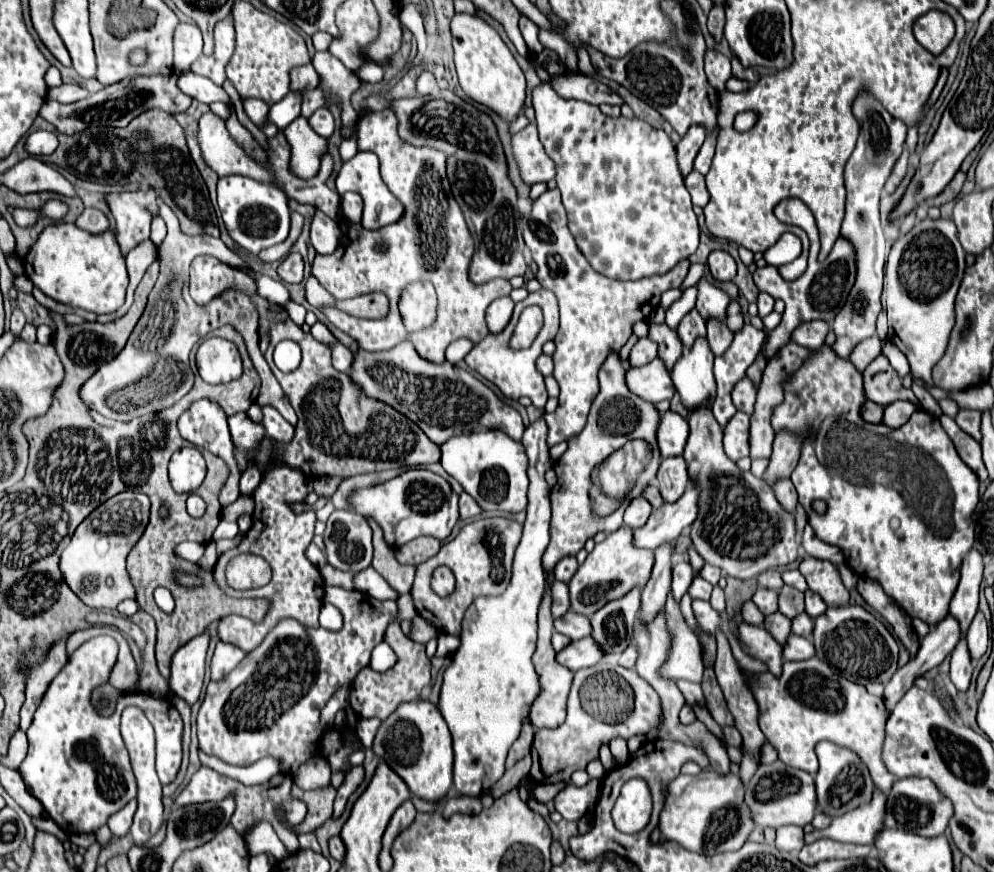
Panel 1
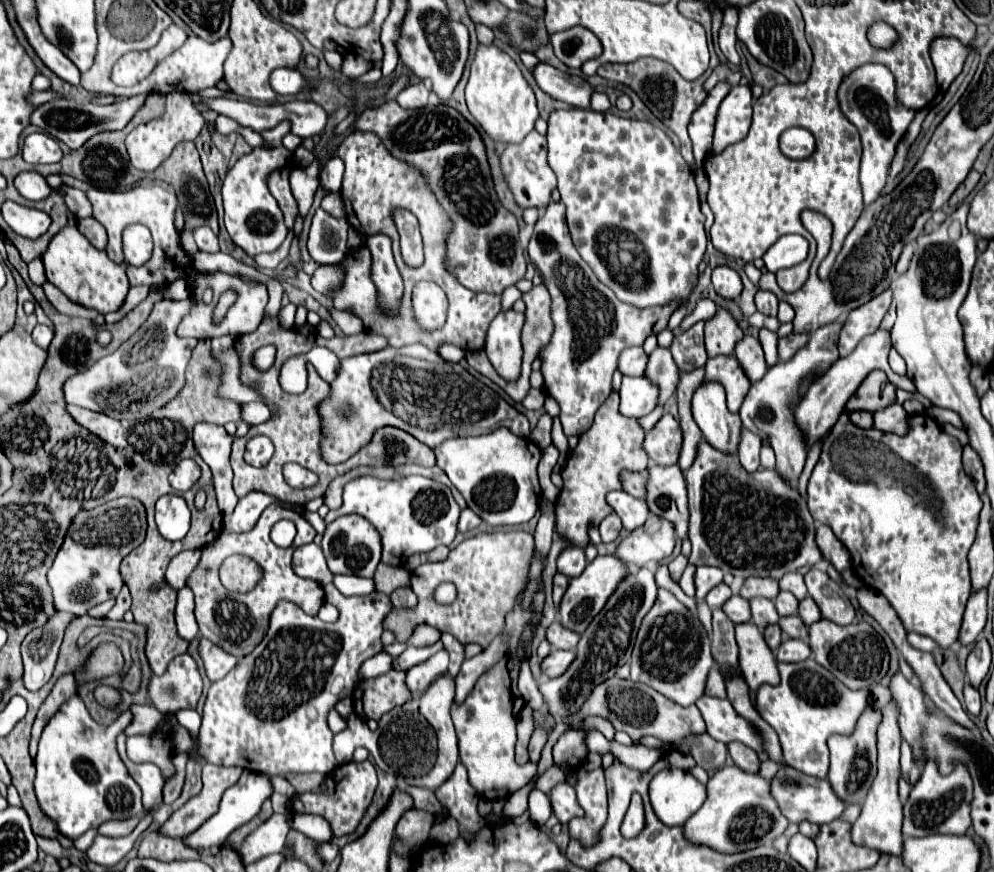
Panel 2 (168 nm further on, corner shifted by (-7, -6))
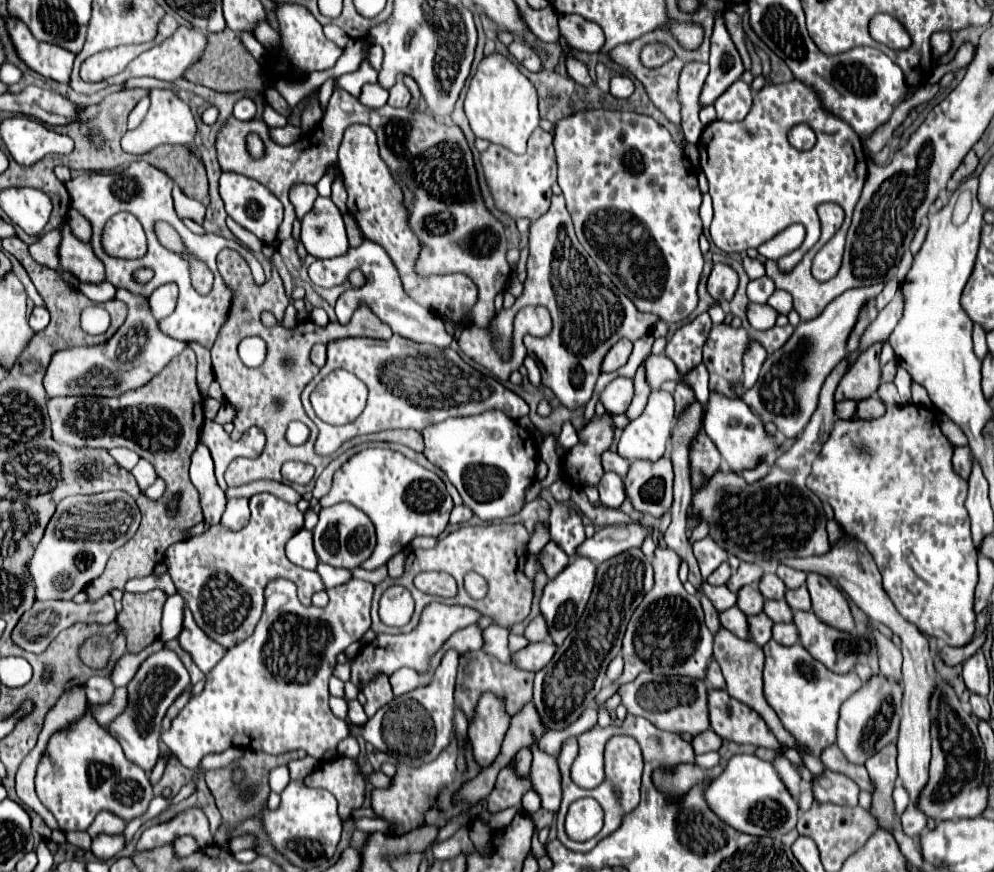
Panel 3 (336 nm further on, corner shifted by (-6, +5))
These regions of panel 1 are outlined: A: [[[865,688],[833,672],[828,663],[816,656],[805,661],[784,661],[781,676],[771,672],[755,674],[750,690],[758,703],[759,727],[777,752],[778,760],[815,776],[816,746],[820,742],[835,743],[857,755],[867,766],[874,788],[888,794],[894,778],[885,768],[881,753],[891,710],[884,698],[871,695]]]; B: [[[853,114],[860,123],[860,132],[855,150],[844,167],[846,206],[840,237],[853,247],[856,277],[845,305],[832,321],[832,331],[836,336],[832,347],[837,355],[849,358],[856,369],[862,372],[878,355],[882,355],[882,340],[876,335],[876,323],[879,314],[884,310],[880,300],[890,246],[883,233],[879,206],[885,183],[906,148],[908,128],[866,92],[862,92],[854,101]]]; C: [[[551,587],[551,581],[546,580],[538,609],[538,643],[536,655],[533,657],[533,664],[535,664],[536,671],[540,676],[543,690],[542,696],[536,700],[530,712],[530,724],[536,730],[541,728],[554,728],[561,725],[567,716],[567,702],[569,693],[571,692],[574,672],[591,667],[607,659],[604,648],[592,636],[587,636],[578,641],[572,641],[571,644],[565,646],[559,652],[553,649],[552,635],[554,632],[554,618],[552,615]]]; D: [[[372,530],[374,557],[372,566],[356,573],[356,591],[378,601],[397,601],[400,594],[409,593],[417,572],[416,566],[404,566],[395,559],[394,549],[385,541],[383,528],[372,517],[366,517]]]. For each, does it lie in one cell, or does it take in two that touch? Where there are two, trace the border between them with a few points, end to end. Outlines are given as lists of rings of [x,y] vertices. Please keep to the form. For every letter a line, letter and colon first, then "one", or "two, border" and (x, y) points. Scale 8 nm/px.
A: one
B: two, border (875, 335), (873, 334), (862, 340), (851, 351), (848, 355), (849, 357)
C: two, border (557, 652), (556, 658), (573, 672)
D: two, border (371, 566), (386, 580), (400, 593)

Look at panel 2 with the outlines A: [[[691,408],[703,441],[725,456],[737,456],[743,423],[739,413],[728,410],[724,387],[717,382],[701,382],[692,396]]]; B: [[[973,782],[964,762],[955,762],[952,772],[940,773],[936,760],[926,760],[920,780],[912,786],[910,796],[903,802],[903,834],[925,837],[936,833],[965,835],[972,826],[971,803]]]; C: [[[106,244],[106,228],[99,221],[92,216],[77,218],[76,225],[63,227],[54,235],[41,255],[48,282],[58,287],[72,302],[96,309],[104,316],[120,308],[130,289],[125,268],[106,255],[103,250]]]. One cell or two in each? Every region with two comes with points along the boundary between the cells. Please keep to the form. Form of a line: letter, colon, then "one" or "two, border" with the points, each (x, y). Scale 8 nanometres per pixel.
A: one
B: one
C: two, border (76, 225), (77, 230), (92, 245), (102, 250)

